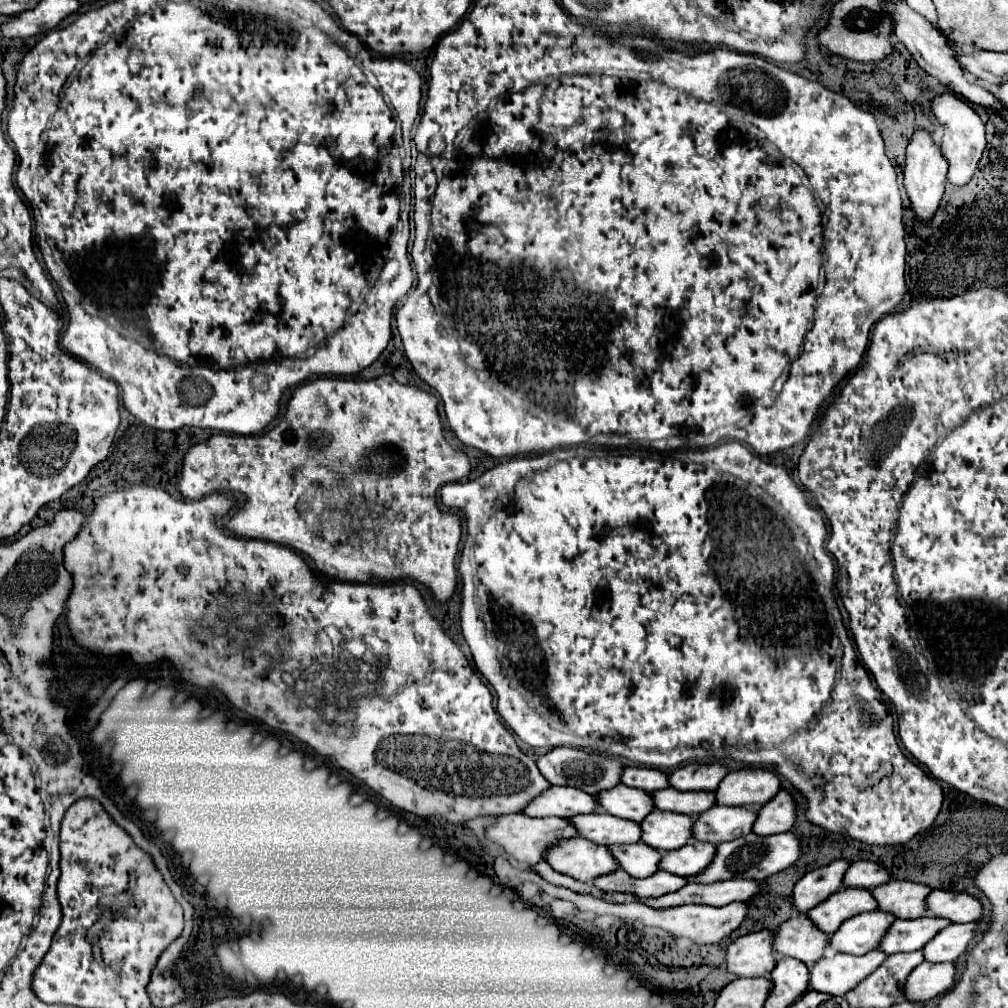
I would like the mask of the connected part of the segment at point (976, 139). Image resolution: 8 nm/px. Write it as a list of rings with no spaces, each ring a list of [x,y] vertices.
[[[942,94],[938,98],[934,98],[932,102],[932,110],[936,120],[944,126],[944,136],[942,136],[942,152],[950,162],[950,170],[948,170],[948,182],[954,186],[966,186],[976,168],[978,162],[982,158],[982,152],[986,148],[986,136],[984,136],[984,126],[980,116],[970,108],[970,104],[966,104],[964,100],[960,100],[958,96],[952,94]]]

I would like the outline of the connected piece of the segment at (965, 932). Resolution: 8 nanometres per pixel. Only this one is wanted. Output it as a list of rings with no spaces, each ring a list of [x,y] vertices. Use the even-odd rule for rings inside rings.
[[[974,922],[946,926],[926,944],[926,948],[922,948],[924,960],[932,964],[954,962],[958,956],[966,952],[970,940],[974,938],[974,930],[976,930]]]

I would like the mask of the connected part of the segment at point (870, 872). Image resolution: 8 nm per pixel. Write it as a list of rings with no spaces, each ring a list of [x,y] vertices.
[[[860,860],[860,862],[852,862],[842,878],[842,886],[844,888],[866,888],[872,890],[884,882],[890,880],[890,874],[882,868],[876,866],[876,862],[868,862],[868,860]]]

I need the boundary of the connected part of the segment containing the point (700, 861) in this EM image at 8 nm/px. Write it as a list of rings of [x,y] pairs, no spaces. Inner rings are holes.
[[[690,840],[684,848],[664,852],[658,868],[666,872],[676,870],[676,876],[692,876],[692,872],[700,872],[700,868],[708,866],[714,848],[714,844],[696,844],[696,840]]]

